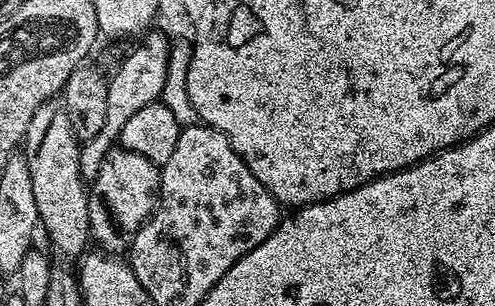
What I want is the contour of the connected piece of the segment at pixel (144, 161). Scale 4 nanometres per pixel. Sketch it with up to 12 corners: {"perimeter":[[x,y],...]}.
{"perimeter":[[114,147],[91,182],[109,217],[132,235],[153,216],[161,171]]}

